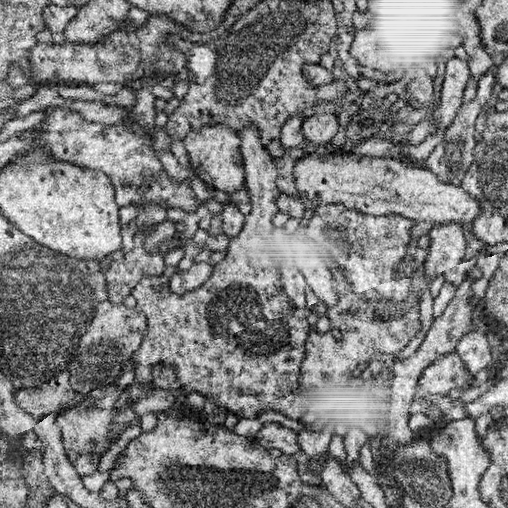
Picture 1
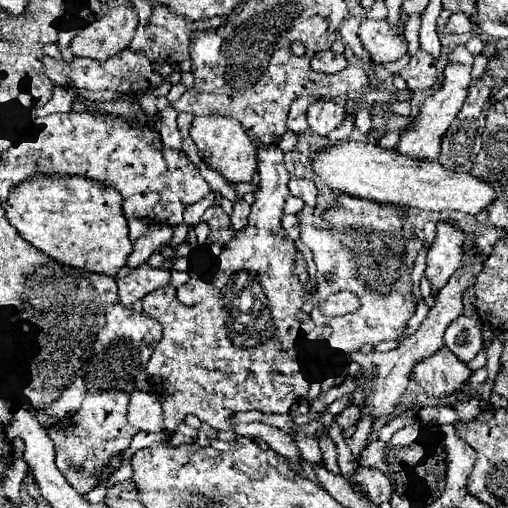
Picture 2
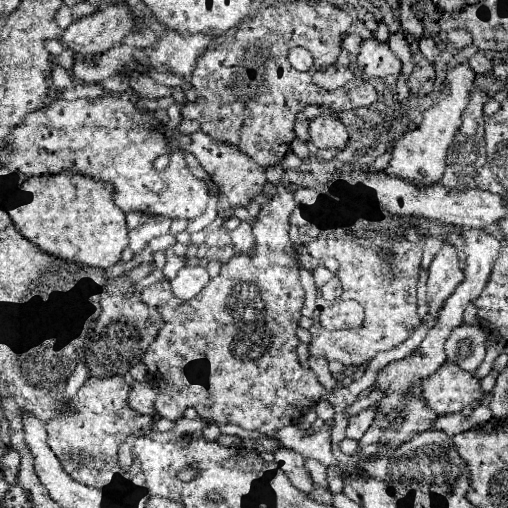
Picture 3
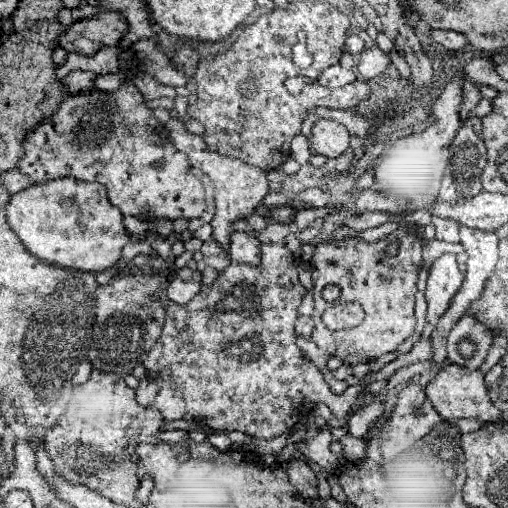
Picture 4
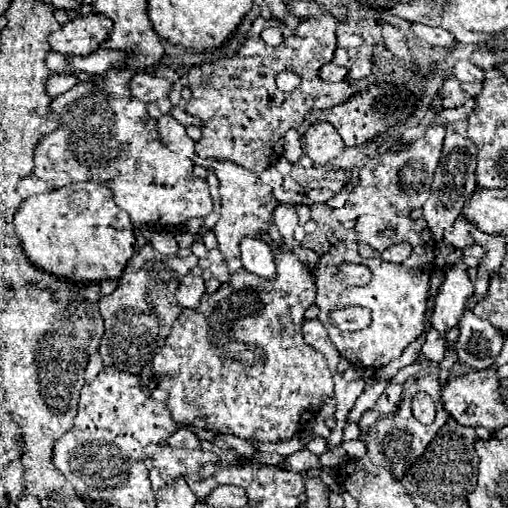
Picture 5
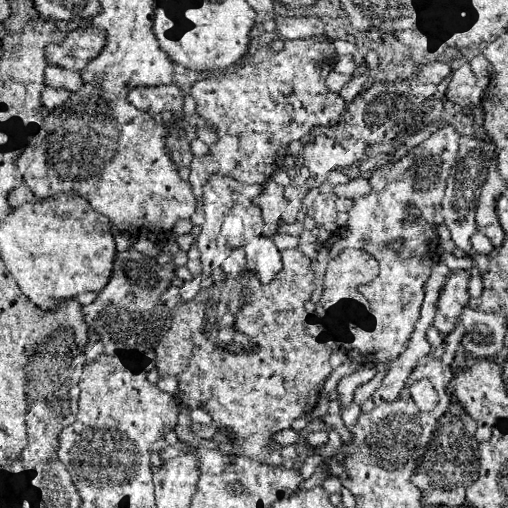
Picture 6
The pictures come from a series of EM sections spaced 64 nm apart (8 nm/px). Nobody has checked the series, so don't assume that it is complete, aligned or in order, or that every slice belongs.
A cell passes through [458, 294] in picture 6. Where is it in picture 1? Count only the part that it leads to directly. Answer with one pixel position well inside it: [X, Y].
[446, 243]

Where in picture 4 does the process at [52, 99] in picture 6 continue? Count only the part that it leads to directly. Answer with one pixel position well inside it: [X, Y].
[76, 82]

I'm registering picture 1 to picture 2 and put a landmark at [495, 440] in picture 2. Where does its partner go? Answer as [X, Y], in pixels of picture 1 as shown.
[506, 448]

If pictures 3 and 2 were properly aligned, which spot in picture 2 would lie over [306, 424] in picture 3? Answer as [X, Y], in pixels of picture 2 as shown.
[304, 412]

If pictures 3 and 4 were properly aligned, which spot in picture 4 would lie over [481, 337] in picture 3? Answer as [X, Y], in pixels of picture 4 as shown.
[481, 337]

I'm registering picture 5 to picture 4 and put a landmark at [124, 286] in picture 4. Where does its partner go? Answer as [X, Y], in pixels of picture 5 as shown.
[132, 288]

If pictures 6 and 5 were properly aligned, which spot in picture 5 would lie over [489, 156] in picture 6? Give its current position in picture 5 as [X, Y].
[473, 161]

